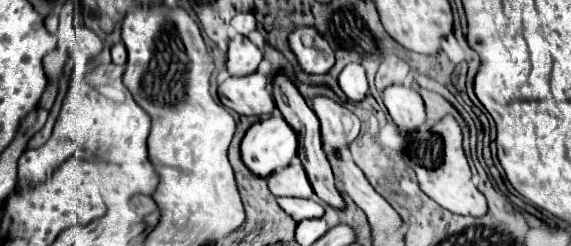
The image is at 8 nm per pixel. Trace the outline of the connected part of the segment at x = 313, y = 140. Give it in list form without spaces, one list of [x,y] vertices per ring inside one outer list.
[[[277,74],[275,80],[273,80],[273,96],[275,96],[275,102],[277,102],[277,108],[281,110],[285,122],[295,130],[297,134],[297,140],[299,140],[299,158],[303,162],[303,168],[309,176],[309,182],[315,190],[315,194],[329,206],[333,208],[343,208],[343,198],[339,194],[339,190],[335,188],[335,180],[333,180],[333,170],[331,170],[331,164],[327,160],[327,154],[323,152],[321,148],[321,134],[319,134],[319,120],[315,116],[315,112],[309,108],[309,104],[305,102],[305,98],[299,94],[299,90],[295,88],[295,84],[291,84],[283,74]]]

